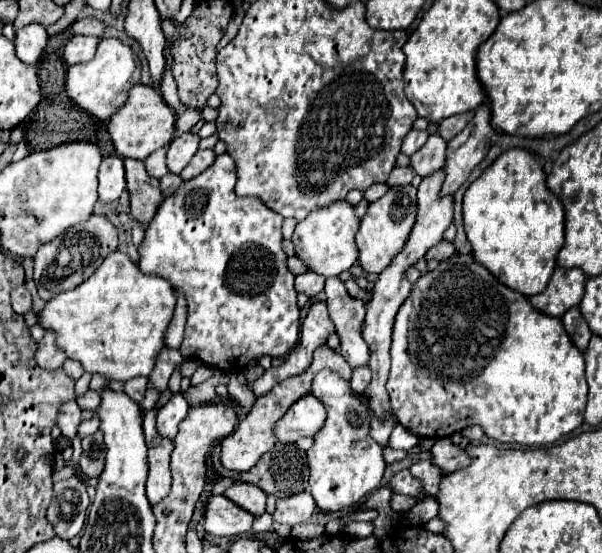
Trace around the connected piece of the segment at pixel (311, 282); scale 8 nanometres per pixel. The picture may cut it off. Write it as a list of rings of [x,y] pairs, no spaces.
[[[308,271],[308,273],[298,275],[294,283],[296,283],[296,291],[298,293],[304,293],[308,297],[316,297],[324,289],[324,281],[326,279],[322,275],[316,275],[316,273]]]

